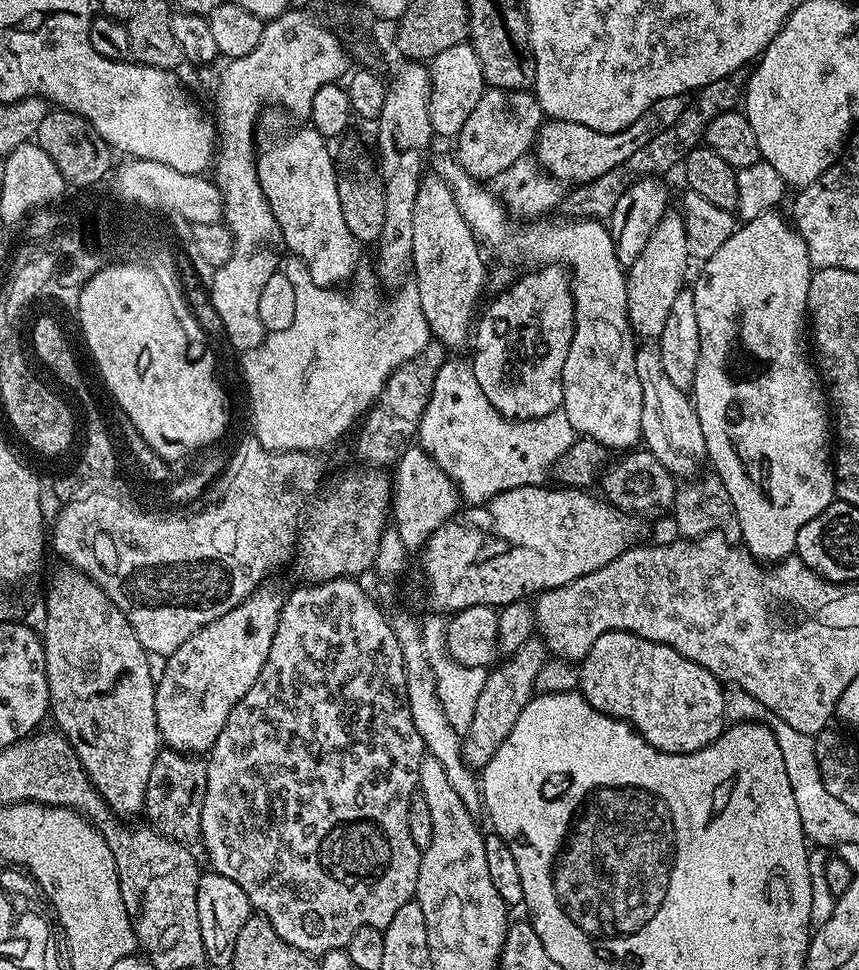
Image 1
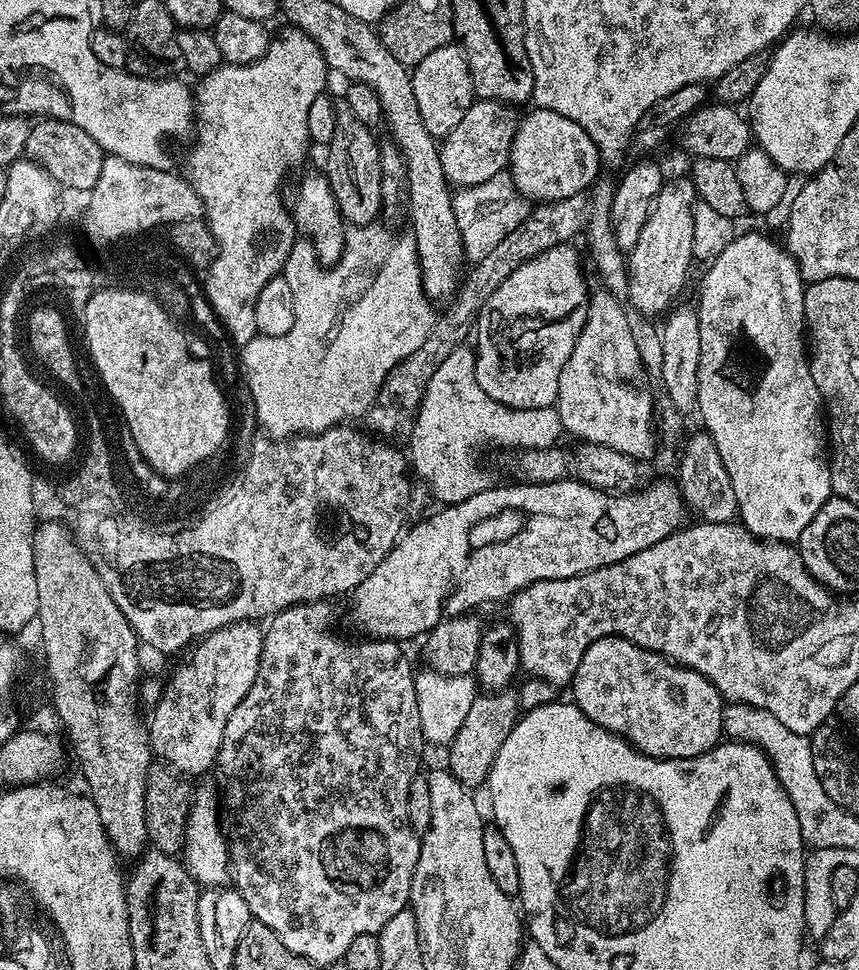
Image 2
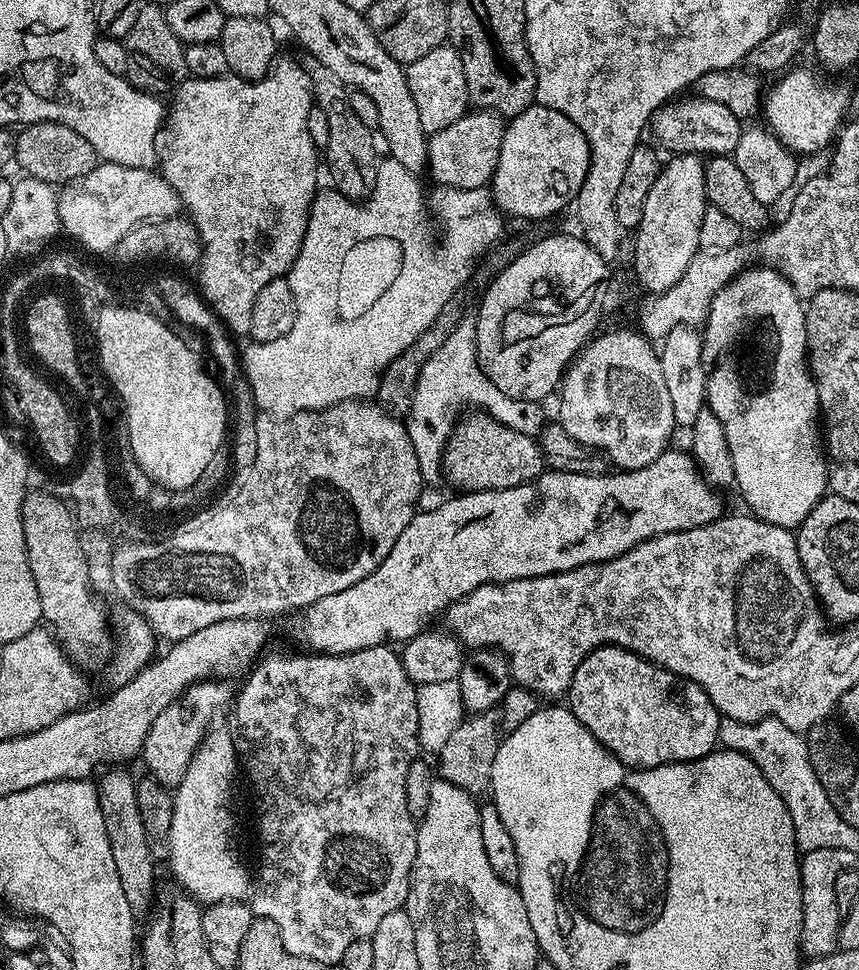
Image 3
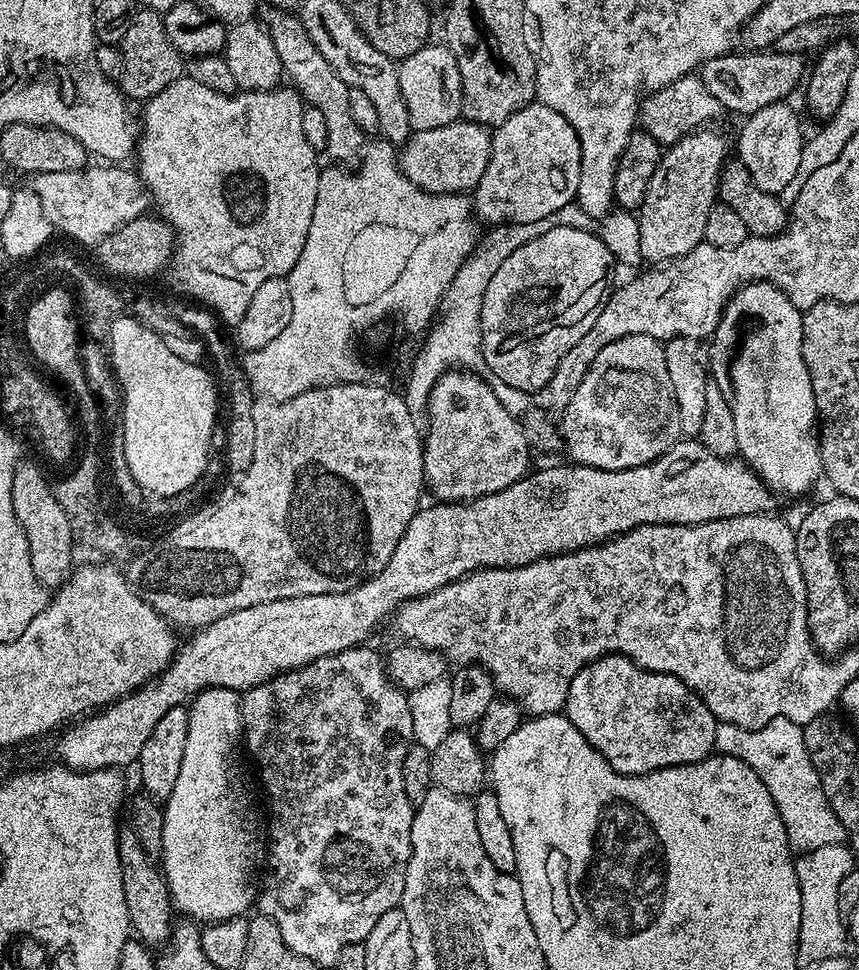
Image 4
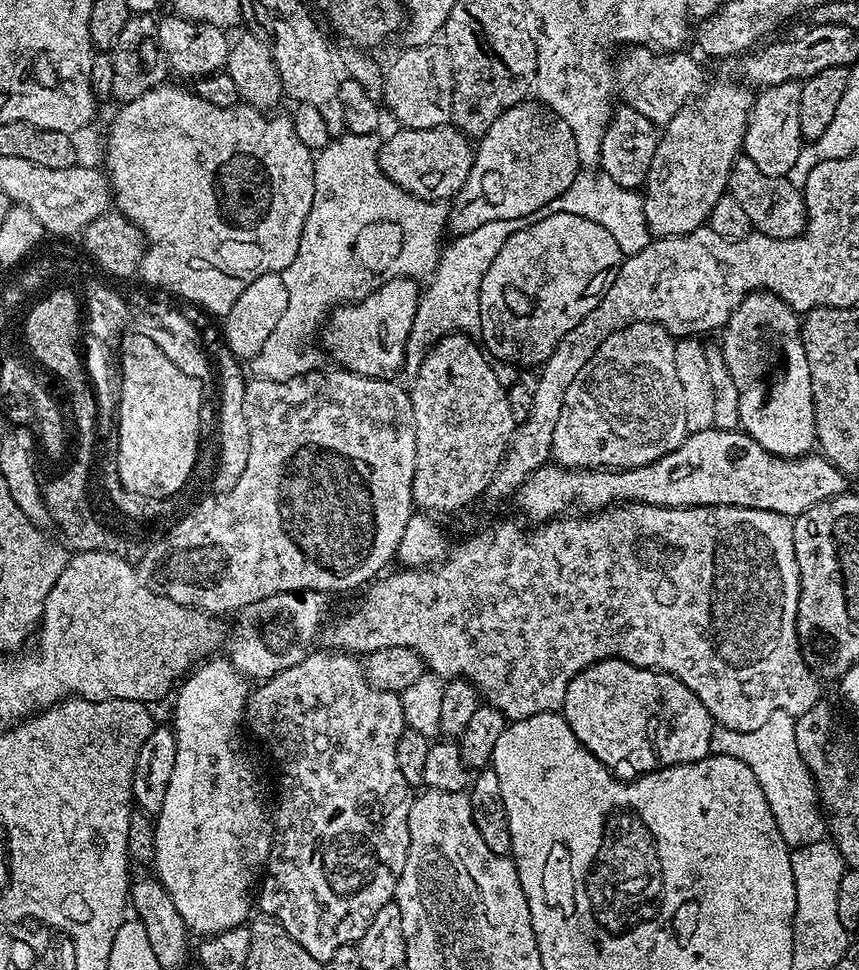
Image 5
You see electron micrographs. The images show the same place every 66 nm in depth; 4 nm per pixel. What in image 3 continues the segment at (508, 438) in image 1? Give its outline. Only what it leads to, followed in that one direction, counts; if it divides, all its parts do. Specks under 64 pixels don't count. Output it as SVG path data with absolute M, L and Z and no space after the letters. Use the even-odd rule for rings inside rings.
M465 318L422 366L413 392L410 407L412 420L407 421L408 433L414 454L418 454L418 466L422 470L425 485L441 483L444 447L448 445L452 429L461 419L460 408L467 404L472 407L469 409L483 410L498 422L530 437L535 437L546 423L544 412L540 409L543 407L539 403L510 398L488 381L476 357L476 325L471 319Z

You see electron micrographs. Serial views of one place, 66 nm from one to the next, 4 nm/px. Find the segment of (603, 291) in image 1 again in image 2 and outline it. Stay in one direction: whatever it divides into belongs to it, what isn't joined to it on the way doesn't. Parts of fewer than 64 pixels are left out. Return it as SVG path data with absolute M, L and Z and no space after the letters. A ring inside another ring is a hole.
M601 294L601 296L593 295L586 304L586 319L584 321L584 329L578 334L578 338L574 342L574 350L570 354L570 358L566 362L566 366L562 366L562 374L558 378L558 394L556 395L556 403L554 407L558 410L558 414L562 418L562 426L567 435L577 436L577 441L588 441L590 443L598 443L602 446L612 447L614 450L621 451L622 454L632 455L634 459L647 461L651 452L656 448L656 440L658 441L658 428L654 423L654 408L652 412L652 388L650 377L644 370L644 363L638 352L638 346L632 337L630 326L626 322L626 314L624 313L624 304L619 300L615 300L612 296Z

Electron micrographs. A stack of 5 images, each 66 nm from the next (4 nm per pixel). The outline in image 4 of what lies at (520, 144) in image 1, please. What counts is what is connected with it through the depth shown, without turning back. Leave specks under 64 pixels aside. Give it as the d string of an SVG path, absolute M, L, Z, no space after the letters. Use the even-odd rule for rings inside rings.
M461 118L434 130L413 131L399 149L398 163L404 177L424 192L435 196L468 194L482 178L491 149L492 132L485 125Z

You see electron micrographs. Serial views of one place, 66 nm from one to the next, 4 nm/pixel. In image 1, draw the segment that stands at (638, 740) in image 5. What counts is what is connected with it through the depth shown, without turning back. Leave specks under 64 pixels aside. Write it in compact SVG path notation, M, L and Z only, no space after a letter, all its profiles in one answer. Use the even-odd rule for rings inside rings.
M607 632L590 646L590 650L579 661L580 695L602 714L612 716L615 720L625 720L633 730L650 746L670 754L690 754L708 747L718 739L726 727L724 719L724 688L710 670L690 662L678 650L665 644L650 642L633 632Z

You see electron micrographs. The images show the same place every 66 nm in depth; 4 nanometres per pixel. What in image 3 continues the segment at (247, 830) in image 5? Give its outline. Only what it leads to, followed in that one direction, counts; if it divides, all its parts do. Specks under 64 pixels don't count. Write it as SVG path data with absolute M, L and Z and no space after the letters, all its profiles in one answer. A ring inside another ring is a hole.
M220 726L213 727L200 749L194 754L182 782L174 790L173 822L169 830L167 866L172 867L171 879L201 905L221 904L224 900L243 901L250 892L250 868L240 861L240 844L236 841L236 812L232 809L232 791L238 776L238 753L233 733Z

